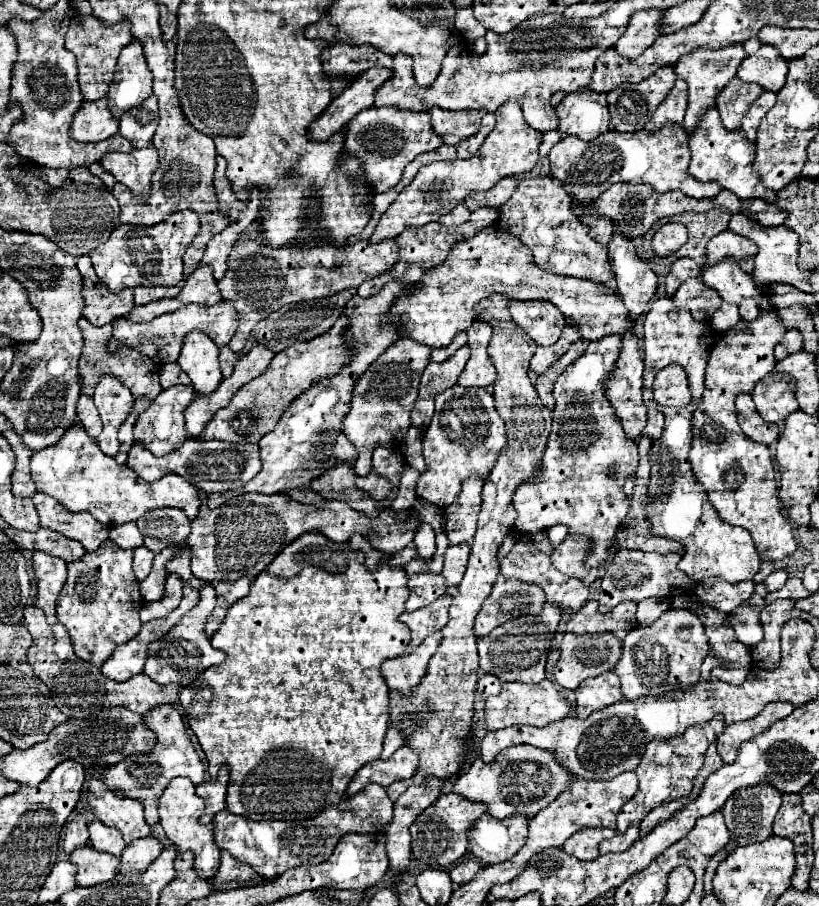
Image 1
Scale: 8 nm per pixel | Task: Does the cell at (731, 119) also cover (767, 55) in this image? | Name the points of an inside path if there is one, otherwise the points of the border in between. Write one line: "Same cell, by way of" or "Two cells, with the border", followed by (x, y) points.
Two cells, with the border (736, 76), (745, 83), (757, 84), (759, 87), (762, 87), (762, 90), (764, 91)

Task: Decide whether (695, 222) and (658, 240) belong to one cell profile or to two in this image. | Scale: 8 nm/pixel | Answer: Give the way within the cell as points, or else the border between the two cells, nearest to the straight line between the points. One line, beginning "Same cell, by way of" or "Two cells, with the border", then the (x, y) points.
Two cells, with the border (658, 256), (669, 256), (671, 253), (678, 251), (688, 241), (688, 229), (687, 227), (685, 227), (683, 223), (681, 223)

